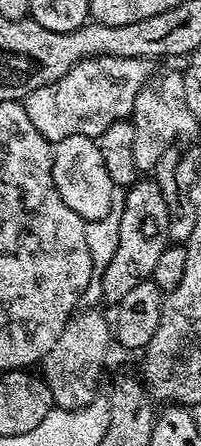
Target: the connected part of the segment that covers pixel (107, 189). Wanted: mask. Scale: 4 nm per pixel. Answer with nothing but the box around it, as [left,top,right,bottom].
[52,135,116,222]

